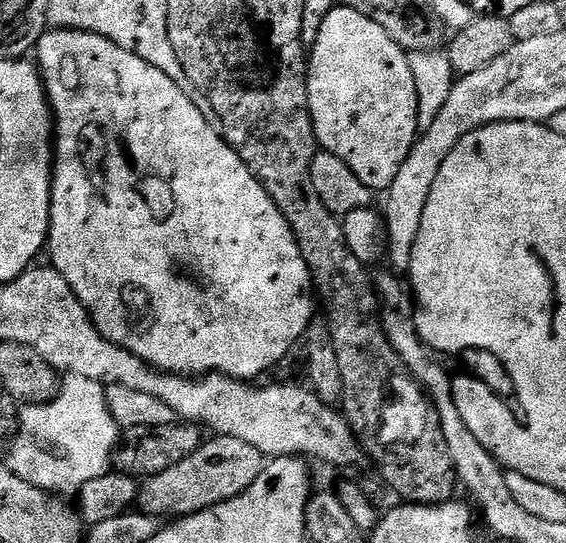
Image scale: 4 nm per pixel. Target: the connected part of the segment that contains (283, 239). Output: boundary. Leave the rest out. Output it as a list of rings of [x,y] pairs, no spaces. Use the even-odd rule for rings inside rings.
[[[49,28],[37,42],[36,54],[35,62],[45,84],[45,96],[49,99],[55,127],[48,261],[53,269],[60,272],[63,280],[71,284],[71,292],[75,292],[98,332],[115,345],[142,358],[153,369],[171,374],[200,376],[216,372],[226,374],[229,378],[257,380],[264,370],[283,361],[289,349],[304,339],[305,329],[315,316],[314,282],[283,212],[273,203],[247,164],[243,164],[239,155],[225,143],[218,127],[205,118],[199,108],[195,108],[195,104],[183,92],[183,88],[171,80],[171,76],[159,72],[155,64],[147,64],[147,60],[135,56],[135,52],[127,52],[127,48],[119,48],[119,44],[99,34],[89,34],[85,30]]]

